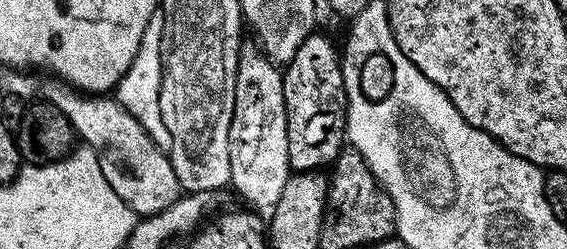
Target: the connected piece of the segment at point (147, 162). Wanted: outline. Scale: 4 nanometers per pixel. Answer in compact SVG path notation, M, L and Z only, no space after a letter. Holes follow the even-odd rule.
M50 79L43 85L42 100L53 103L71 121L72 127L88 146L94 149L101 175L117 191L117 195L140 218L164 213L179 200L179 180L171 166L170 156L149 135L133 115L129 115L118 100L107 95L84 95L58 80ZM111 100L111 101L110 101Z

